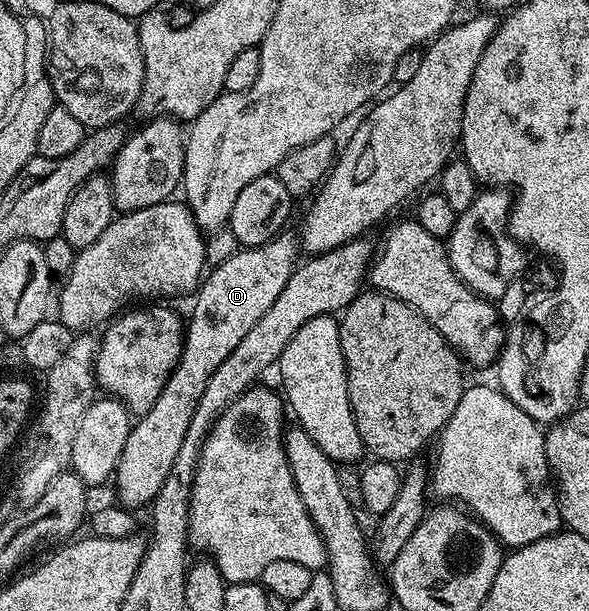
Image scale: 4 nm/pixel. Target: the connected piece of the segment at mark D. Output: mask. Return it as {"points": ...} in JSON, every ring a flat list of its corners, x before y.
{"points":[[281,232,261,246,237,249,230,260,211,267,203,275,195,291,196,303,192,306,192,319,189,317,184,331,184,351,180,360,172,367,172,375,166,380,158,400,133,425,128,434,126,448,116,465,114,483,119,505,125,508,147,507,158,496,166,476,174,468,174,456,186,440,186,428,194,420,194,408,210,384,210,376,218,372,218,364,238,348,242,336,262,320,270,304,278,300,286,280,295,272,298,265,296,250,298,238,295,233]]}

